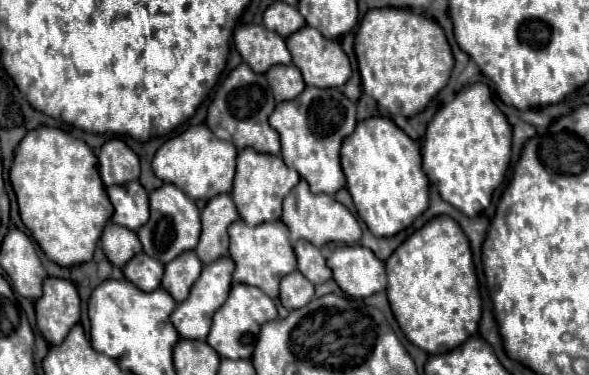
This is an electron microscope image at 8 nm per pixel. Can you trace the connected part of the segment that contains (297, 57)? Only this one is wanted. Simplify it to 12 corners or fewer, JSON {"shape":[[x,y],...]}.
{"shape":[[305,25],[287,37],[305,85],[341,87],[351,63],[339,41]]}

